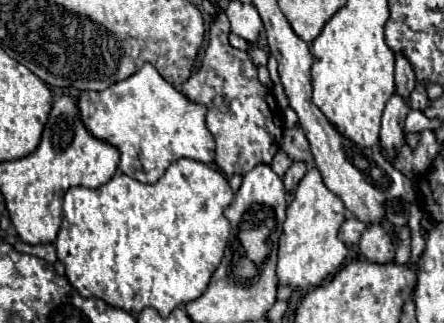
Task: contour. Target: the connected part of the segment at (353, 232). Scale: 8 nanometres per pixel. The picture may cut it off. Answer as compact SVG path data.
M350 217L350 219L346 219L346 221L342 223L338 237L340 237L344 243L358 243L358 239L360 239L360 235L362 235L364 229L366 229L366 223Z

